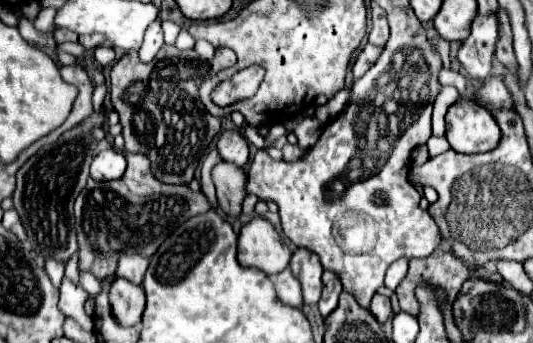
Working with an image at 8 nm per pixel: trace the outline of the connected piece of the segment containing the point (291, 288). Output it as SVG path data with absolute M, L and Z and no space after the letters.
M290 268L282 270L272 280L274 280L274 288L276 288L276 294L278 294L278 300L282 300L288 306L302 306L300 282L294 278Z

